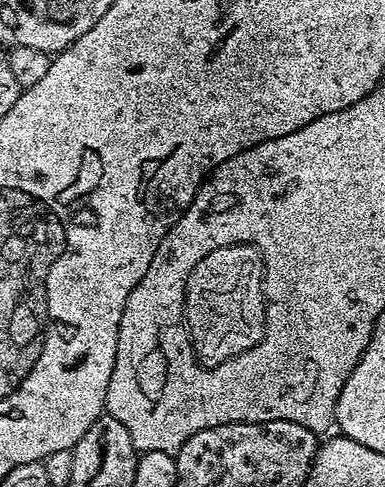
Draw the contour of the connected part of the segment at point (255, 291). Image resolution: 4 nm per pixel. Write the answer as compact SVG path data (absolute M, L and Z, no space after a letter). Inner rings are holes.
M237 243L236 245L228 245L227 247L217 247L212 249L212 253L208 253L203 259L195 265L192 273L186 282L186 330L190 333L190 344L194 347L194 357L199 364L206 367L219 367L224 361L228 361L232 357L236 357L240 353L244 353L262 340L264 337L264 329L266 328L266 296L264 294L266 282L264 281L264 269L262 268L262 255L257 247L252 243Z

